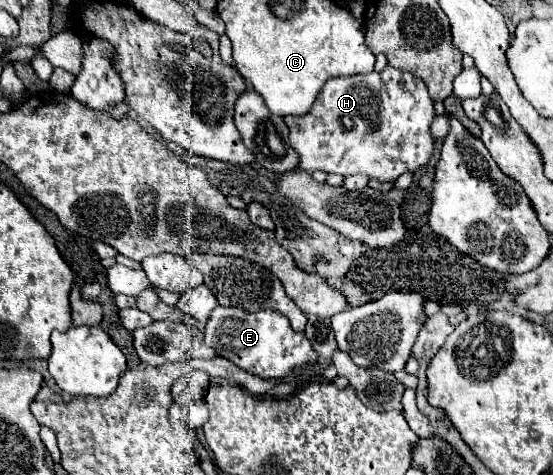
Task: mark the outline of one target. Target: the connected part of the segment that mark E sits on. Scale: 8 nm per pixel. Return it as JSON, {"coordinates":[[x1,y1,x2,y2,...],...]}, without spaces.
{"coordinates":[[216,307,206,323,204,341,212,347,220,357,230,359,246,373,252,373,260,379,280,381,290,373,302,371,308,365,318,363,318,353,312,349,306,335,300,331,296,333,290,327,288,317,280,311,264,309,258,313,248,313,238,307]]}

